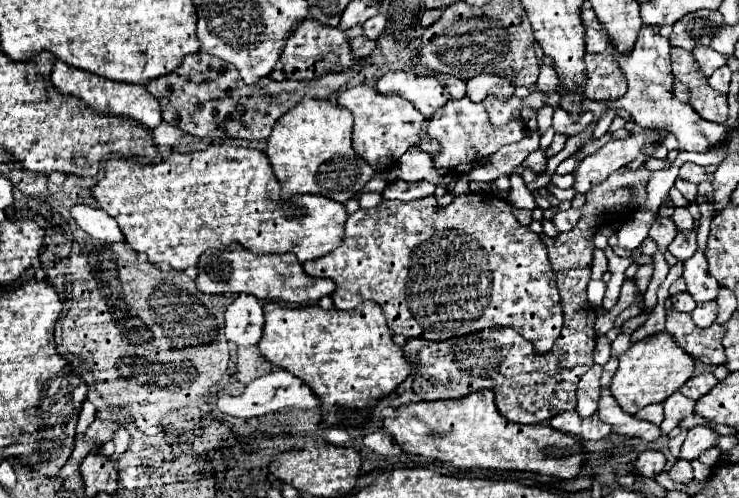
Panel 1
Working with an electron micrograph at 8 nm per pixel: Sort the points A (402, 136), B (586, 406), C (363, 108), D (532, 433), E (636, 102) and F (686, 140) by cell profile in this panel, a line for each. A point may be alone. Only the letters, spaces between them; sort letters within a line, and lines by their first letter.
A C
B
D
E F

